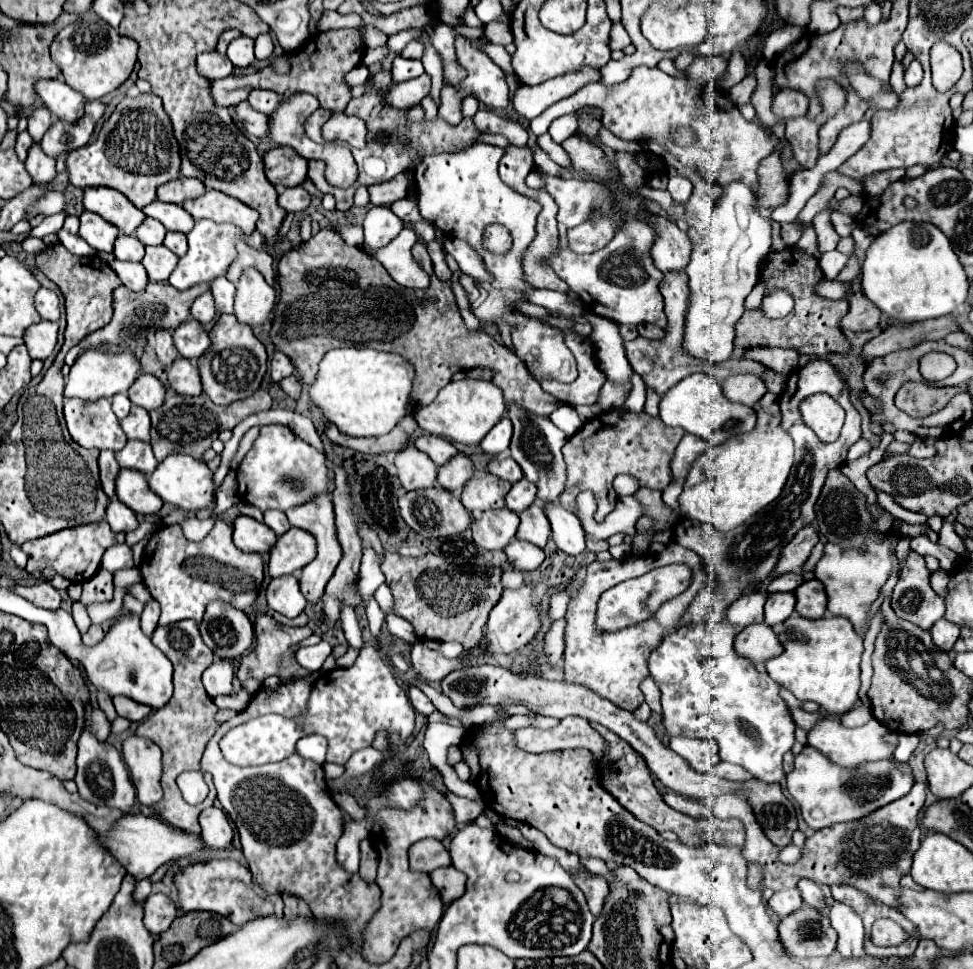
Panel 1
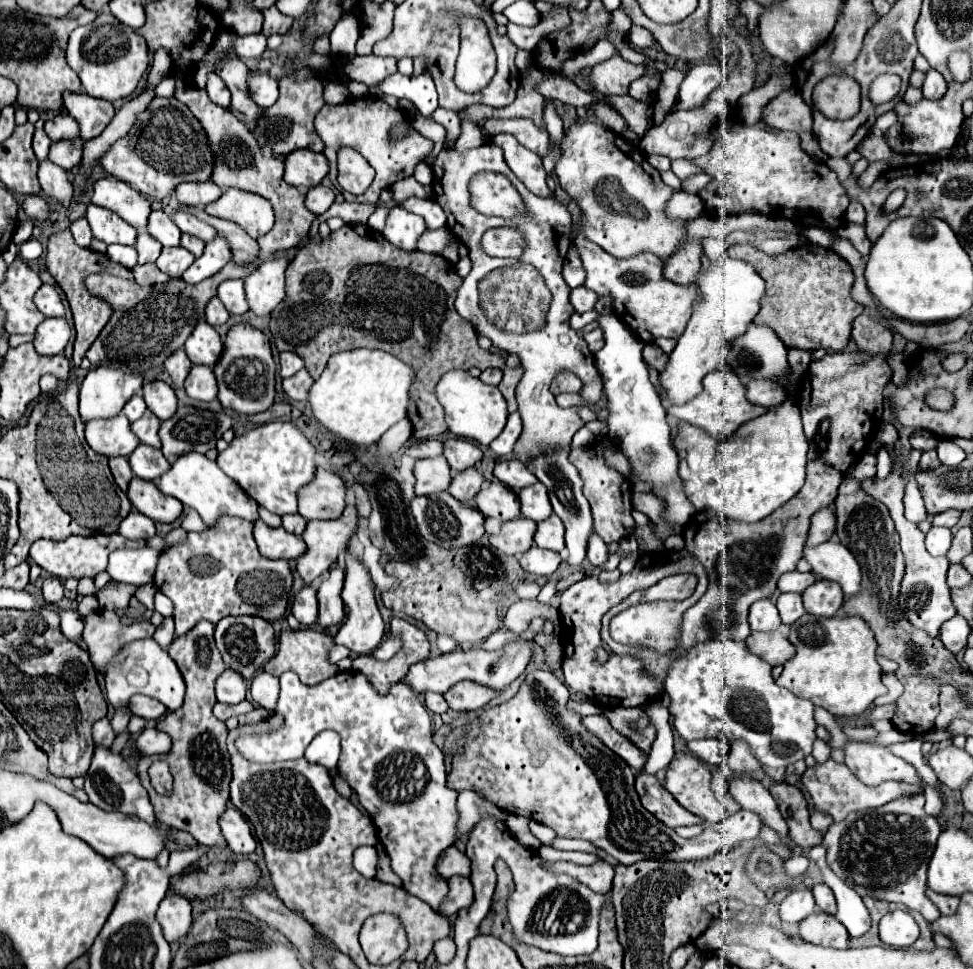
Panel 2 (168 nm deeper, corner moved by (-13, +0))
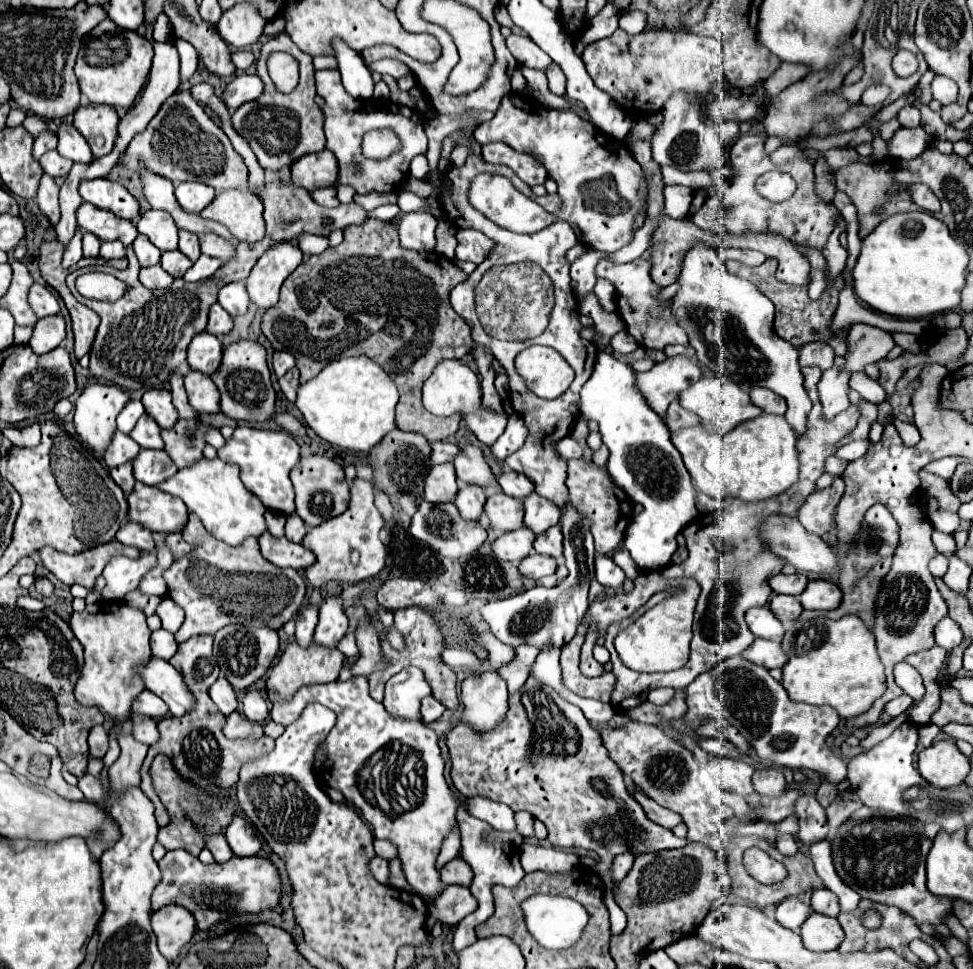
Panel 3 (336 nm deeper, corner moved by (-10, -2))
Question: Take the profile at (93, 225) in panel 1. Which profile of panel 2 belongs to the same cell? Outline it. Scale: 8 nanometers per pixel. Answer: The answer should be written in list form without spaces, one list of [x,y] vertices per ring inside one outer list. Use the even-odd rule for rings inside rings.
[[[88,205],[86,219],[90,223],[94,239],[104,241],[106,245],[110,243],[134,245],[136,243],[136,229],[108,209],[102,209],[98,205]]]

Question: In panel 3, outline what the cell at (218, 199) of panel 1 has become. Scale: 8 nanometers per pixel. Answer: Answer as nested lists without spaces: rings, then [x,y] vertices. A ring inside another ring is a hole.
[[[223,191],[209,207],[201,211],[201,217],[217,221],[229,229],[237,241],[255,243],[265,237],[263,203],[251,191]]]

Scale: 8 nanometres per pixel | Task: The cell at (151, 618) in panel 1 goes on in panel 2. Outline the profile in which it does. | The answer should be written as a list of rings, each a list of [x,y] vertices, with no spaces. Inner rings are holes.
[[[166,617],[166,619],[162,621],[162,625],[160,625],[160,627],[156,627],[154,639],[156,639],[164,649],[166,649],[166,647],[168,647],[168,643],[174,639],[174,621],[172,621],[170,617]]]

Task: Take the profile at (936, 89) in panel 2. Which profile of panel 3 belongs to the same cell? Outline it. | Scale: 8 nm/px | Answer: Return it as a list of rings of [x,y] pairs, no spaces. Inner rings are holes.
[[[937,75],[933,79],[931,89],[933,89],[933,99],[937,99],[941,105],[951,105],[957,101],[957,85],[949,77]]]

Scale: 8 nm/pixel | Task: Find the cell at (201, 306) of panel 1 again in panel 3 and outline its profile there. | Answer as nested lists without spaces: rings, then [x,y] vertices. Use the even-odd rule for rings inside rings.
[[[215,303],[215,305],[211,307],[211,311],[209,311],[209,325],[207,325],[207,331],[209,331],[211,335],[221,337],[221,335],[229,333],[231,329],[233,329],[233,317],[231,317],[225,309],[221,309],[219,303]]]

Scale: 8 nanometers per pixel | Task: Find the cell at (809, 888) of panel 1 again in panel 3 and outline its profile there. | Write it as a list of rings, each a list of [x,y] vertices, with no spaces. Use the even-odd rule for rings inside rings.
[[[815,889],[811,897],[811,907],[815,913],[823,913],[829,917],[839,915],[839,899],[829,889]]]

